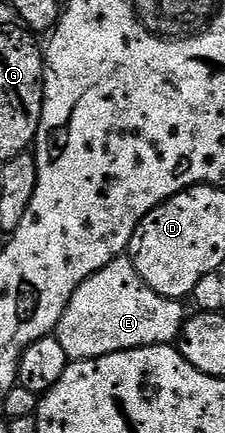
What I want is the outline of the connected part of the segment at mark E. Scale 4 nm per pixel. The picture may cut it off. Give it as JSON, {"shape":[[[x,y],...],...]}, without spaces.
{"shape":[[[123,255],[115,257],[112,263],[93,273],[87,281],[80,283],[80,287],[74,290],[71,301],[57,325],[56,336],[60,347],[64,347],[71,362],[96,359],[149,345],[168,345],[177,342],[178,334],[186,324],[188,313],[187,310],[182,310],[182,305],[181,300],[152,291],[152,287],[148,287],[144,279],[140,279],[136,267],[132,267],[129,256]]]}

